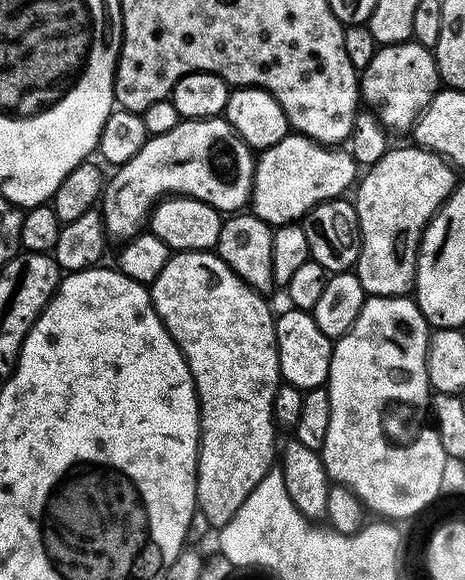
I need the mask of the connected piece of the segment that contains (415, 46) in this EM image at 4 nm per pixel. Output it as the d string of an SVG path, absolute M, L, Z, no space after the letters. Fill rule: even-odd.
M415 42L386 44L377 47L370 66L362 70L360 99L367 111L376 116L383 129L392 134L408 134L441 84L440 72L436 69L436 57L429 49Z

